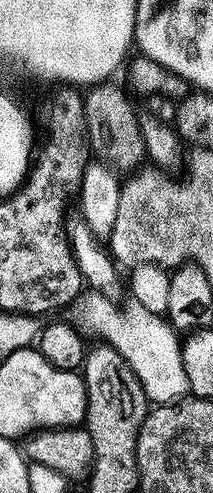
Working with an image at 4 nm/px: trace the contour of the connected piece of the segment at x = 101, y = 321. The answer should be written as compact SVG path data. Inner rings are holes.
M86 293L75 306L76 325L90 335L93 333L97 340L104 339L108 345L115 347L119 356L123 356L125 363L133 369L135 376L143 384L150 403L168 406L171 402L181 401L189 394L189 385L187 368L183 368L181 355L183 344L178 333L164 317L153 315L146 308L130 304L126 310L120 310L117 305L114 299L105 298L102 294Z

